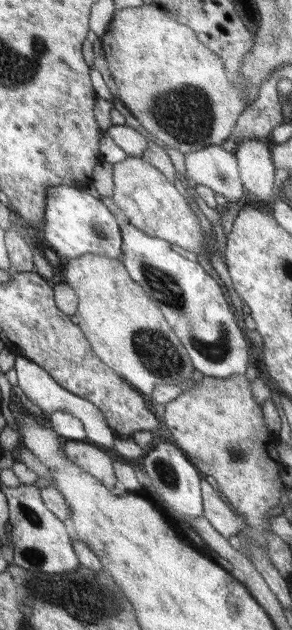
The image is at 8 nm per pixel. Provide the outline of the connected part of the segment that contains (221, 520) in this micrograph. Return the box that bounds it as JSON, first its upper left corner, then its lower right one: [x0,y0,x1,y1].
[202,479,245,538]

